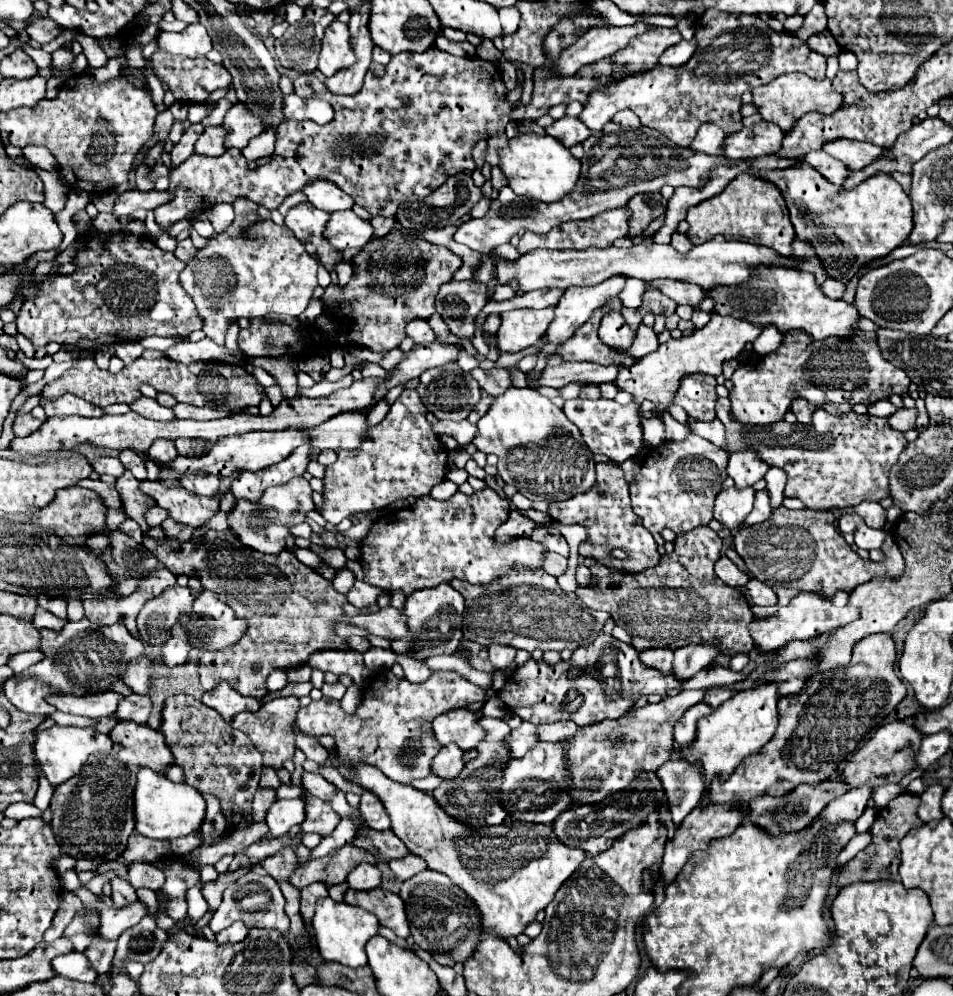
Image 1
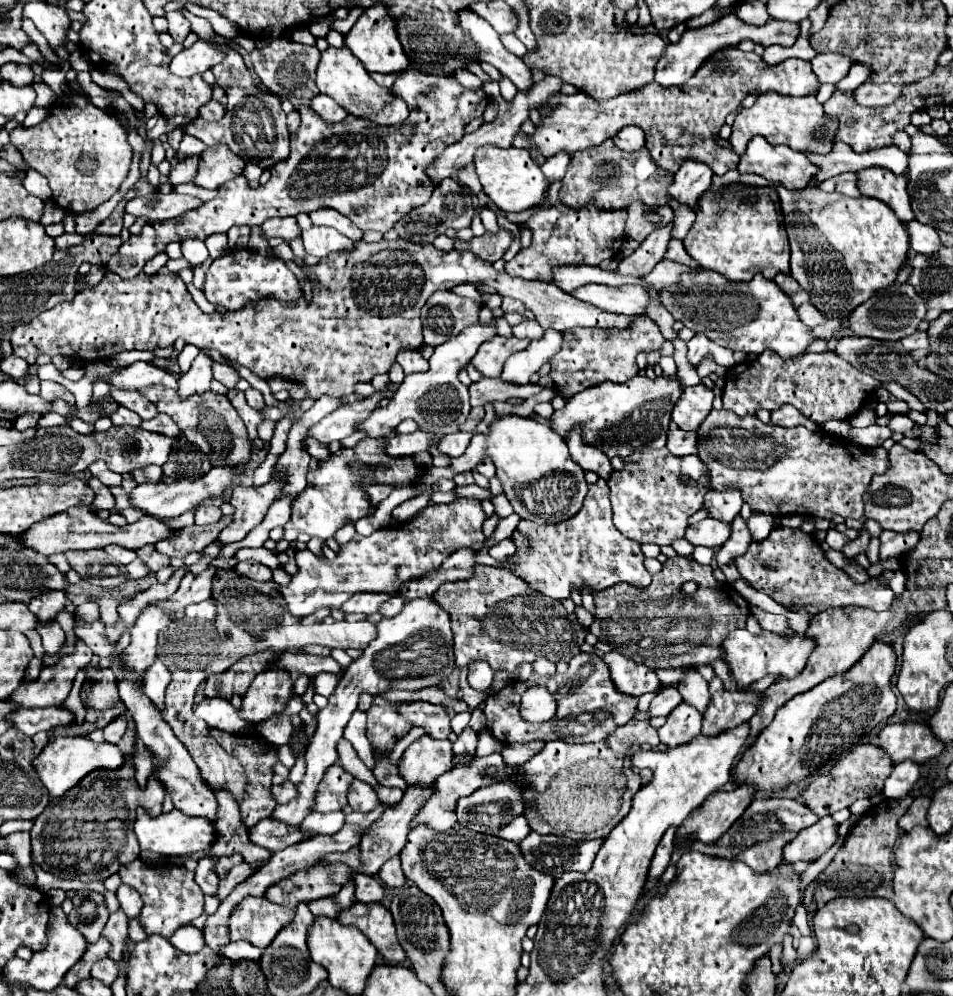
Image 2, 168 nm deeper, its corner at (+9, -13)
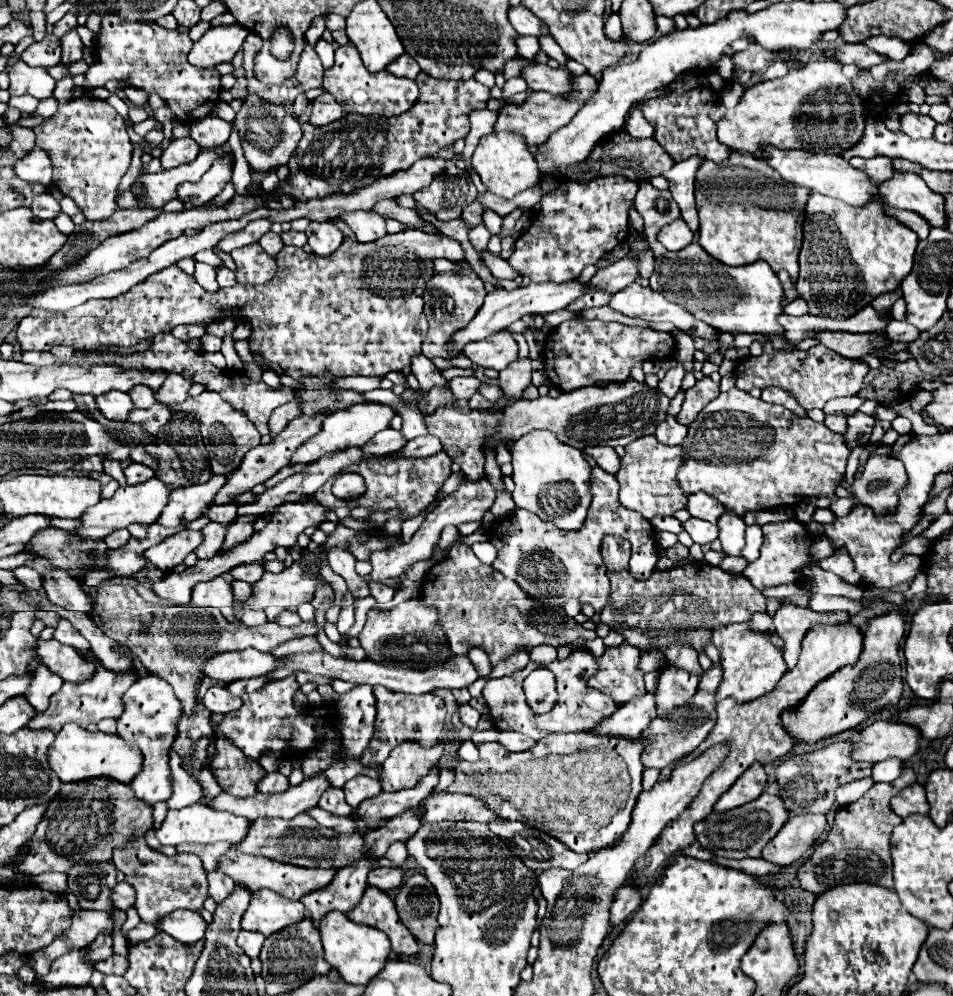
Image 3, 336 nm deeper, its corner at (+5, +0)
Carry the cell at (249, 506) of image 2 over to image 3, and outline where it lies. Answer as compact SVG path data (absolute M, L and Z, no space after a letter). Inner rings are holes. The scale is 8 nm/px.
M210 522L210 524L206 524L206 526L202 528L202 536L204 536L204 540L202 540L202 544L194 550L194 554L196 554L198 558L212 558L212 556L216 556L218 550L222 548L226 530L222 530L220 524Z

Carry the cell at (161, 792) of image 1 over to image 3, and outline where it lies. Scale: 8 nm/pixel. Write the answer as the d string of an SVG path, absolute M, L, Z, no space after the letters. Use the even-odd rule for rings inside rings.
M196 802L192 806L182 808L182 810L168 810L166 820L156 830L156 836L164 846L178 846L182 842L210 844L210 842L218 842L218 840L224 840L224 842L230 842L232 846L236 846L246 838L250 826L252 826L252 820L238 818L228 812L214 812L212 808L206 808L204 804Z

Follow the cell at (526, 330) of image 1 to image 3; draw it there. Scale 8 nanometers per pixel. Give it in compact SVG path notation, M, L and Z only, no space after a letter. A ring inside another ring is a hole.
M496 332L494 336L488 336L486 340L476 340L464 346L464 356L472 360L472 364L480 368L494 368L504 370L508 364L512 364L518 358L518 344L508 332Z

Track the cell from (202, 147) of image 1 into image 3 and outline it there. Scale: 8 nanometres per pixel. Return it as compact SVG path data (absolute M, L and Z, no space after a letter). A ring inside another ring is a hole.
M182 138L182 140L174 140L168 144L160 162L164 170L170 170L180 164L192 162L196 156L198 156L198 144L192 138Z

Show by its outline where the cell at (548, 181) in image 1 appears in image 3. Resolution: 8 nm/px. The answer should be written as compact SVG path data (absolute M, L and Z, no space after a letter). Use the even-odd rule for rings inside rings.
M492 132L488 136L482 136L472 156L472 166L474 166L474 172L480 176L482 184L488 188L488 192L502 198L514 198L516 194L536 186L540 180L536 160L530 154L526 142L522 140L522 136L512 132Z

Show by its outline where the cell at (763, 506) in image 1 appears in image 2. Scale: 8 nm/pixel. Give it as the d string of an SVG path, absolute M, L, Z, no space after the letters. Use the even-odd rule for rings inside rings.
M738 515L732 523L734 523L734 533L726 541L726 545L722 545L722 549L718 549L718 553L716 553L716 561L718 561L720 569L726 573L728 583L732 583L732 581L736 581L740 577L740 573L734 569L732 559L742 555L742 553L746 553L748 545L752 543L752 535L750 535L746 519L742 519Z

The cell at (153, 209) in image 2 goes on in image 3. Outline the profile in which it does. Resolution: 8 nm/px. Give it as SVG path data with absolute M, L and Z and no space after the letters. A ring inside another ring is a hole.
M230 156L218 158L212 164L212 168L202 176L202 180L198 180L194 184L186 182L186 184L182 184L182 188L178 188L178 200L192 202L192 206L200 206L200 204L212 200L230 182L232 166L234 166L234 160Z

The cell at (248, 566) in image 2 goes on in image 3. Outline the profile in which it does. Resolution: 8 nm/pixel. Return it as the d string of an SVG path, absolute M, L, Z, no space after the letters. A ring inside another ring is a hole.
M244 564L244 566L232 568L228 574L232 580L244 580L248 584L254 584L262 578L264 570L262 570L262 564Z

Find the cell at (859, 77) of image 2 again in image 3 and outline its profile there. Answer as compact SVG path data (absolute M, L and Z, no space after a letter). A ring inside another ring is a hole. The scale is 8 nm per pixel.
M886 36L866 38L864 44L868 48L874 48L874 52L882 52L890 60L904 60L914 48L914 44L910 46L908 42L900 42L900 38L886 38Z

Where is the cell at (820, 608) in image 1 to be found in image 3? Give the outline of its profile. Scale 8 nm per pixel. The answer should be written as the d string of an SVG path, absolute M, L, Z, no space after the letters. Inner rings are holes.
M722 624L712 630L712 644L720 652L720 664L724 668L722 682L716 692L716 700L734 698L738 704L756 700L774 690L782 674L786 672L786 662L782 652L770 644L770 634L760 634L748 630L744 624Z

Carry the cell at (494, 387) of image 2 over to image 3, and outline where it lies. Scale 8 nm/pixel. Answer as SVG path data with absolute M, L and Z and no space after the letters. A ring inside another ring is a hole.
M468 376L468 378L452 378L450 380L450 390L454 392L454 396L458 400L470 400L474 396L474 392L478 390L480 380L476 376Z

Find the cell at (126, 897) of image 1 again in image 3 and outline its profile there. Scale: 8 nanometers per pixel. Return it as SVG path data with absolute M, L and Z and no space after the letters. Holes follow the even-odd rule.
M98 936L98 940L94 940L94 944L88 946L88 954L86 954L86 962L96 964L100 960L106 960L112 956L112 938L108 936Z

